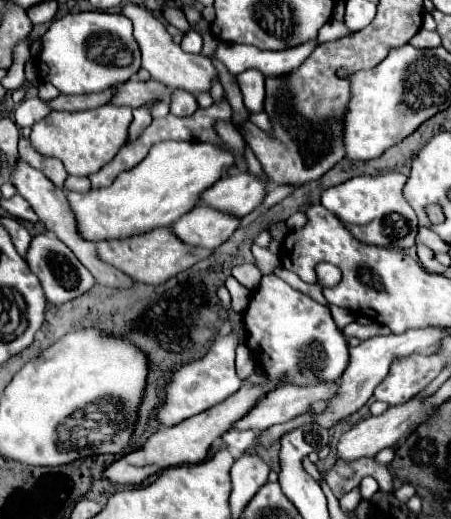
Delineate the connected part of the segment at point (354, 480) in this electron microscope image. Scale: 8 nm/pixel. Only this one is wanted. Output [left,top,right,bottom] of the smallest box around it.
[325,459,393,499]

